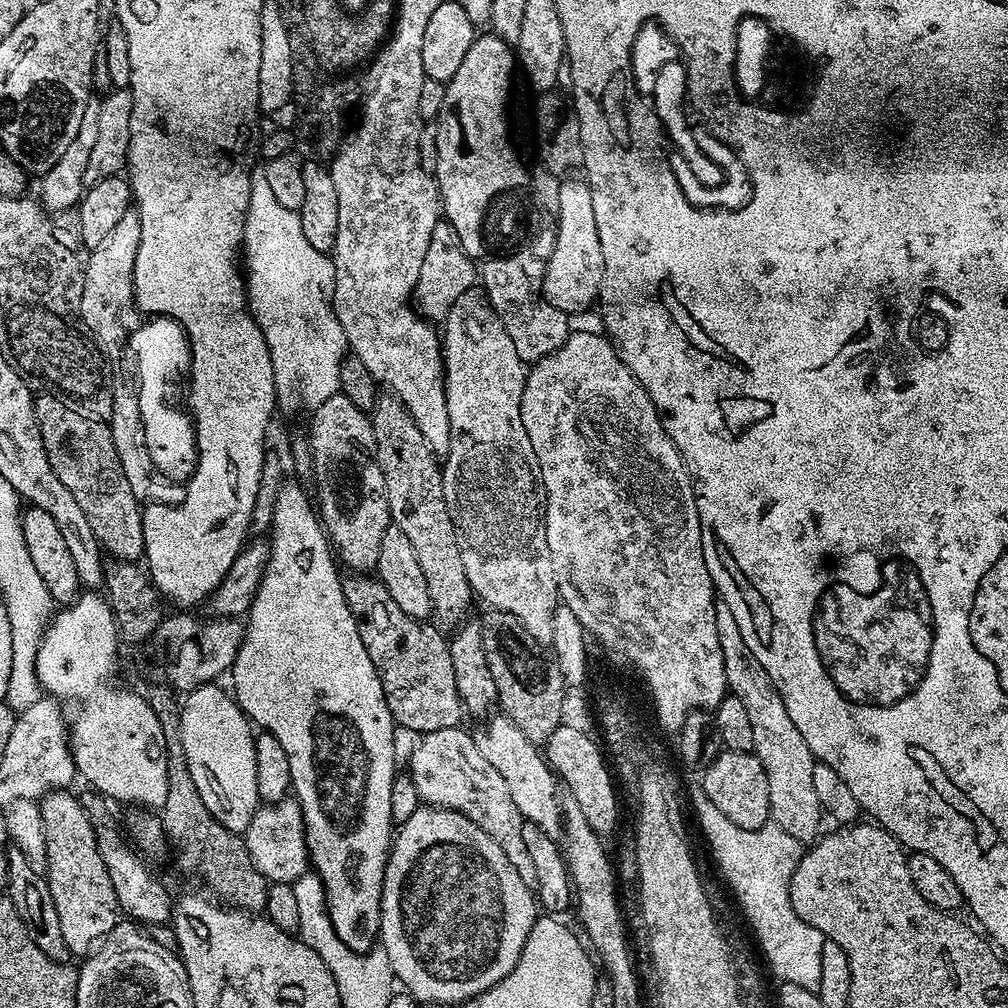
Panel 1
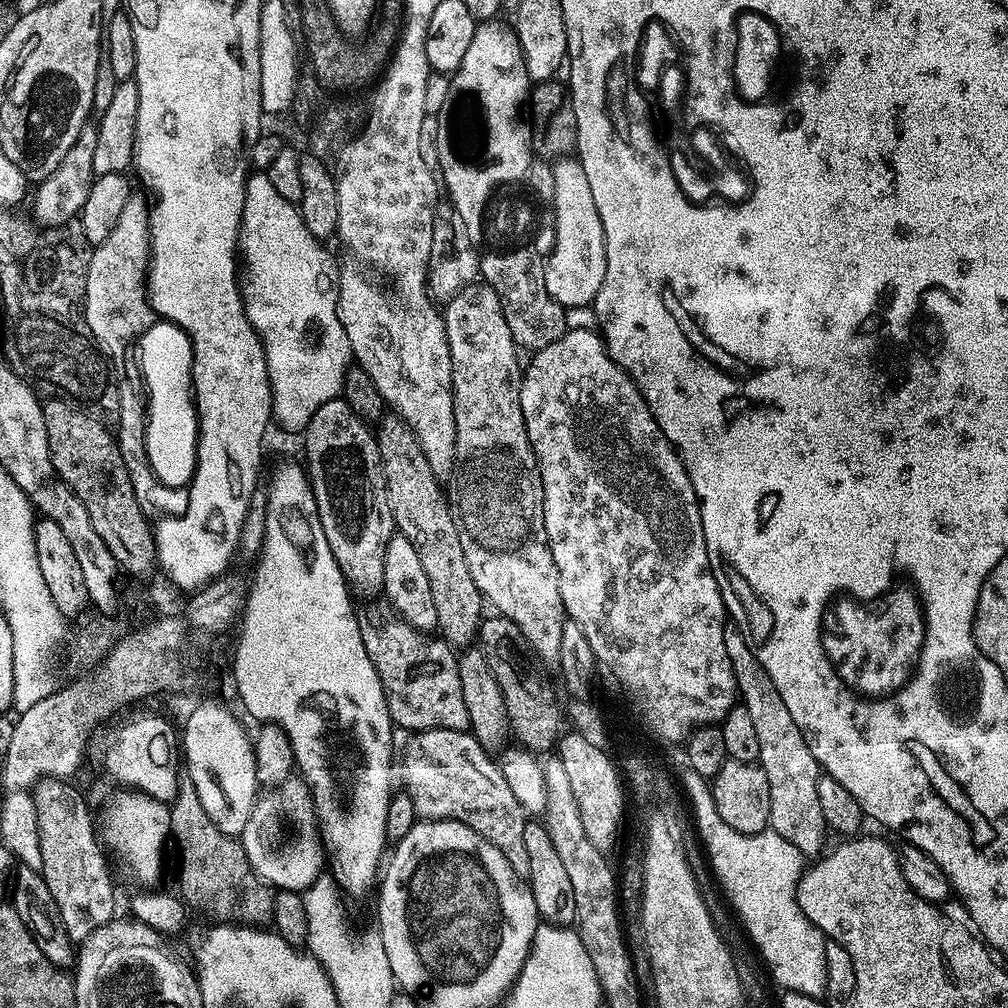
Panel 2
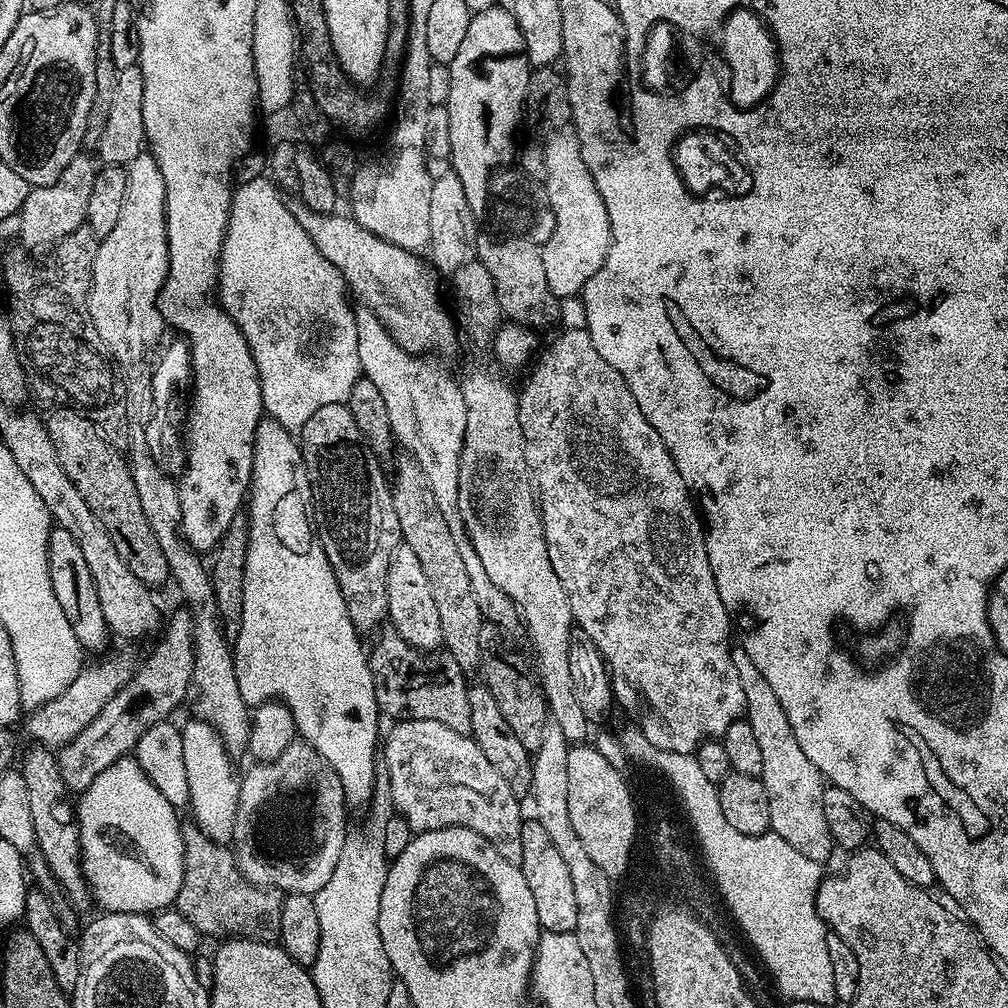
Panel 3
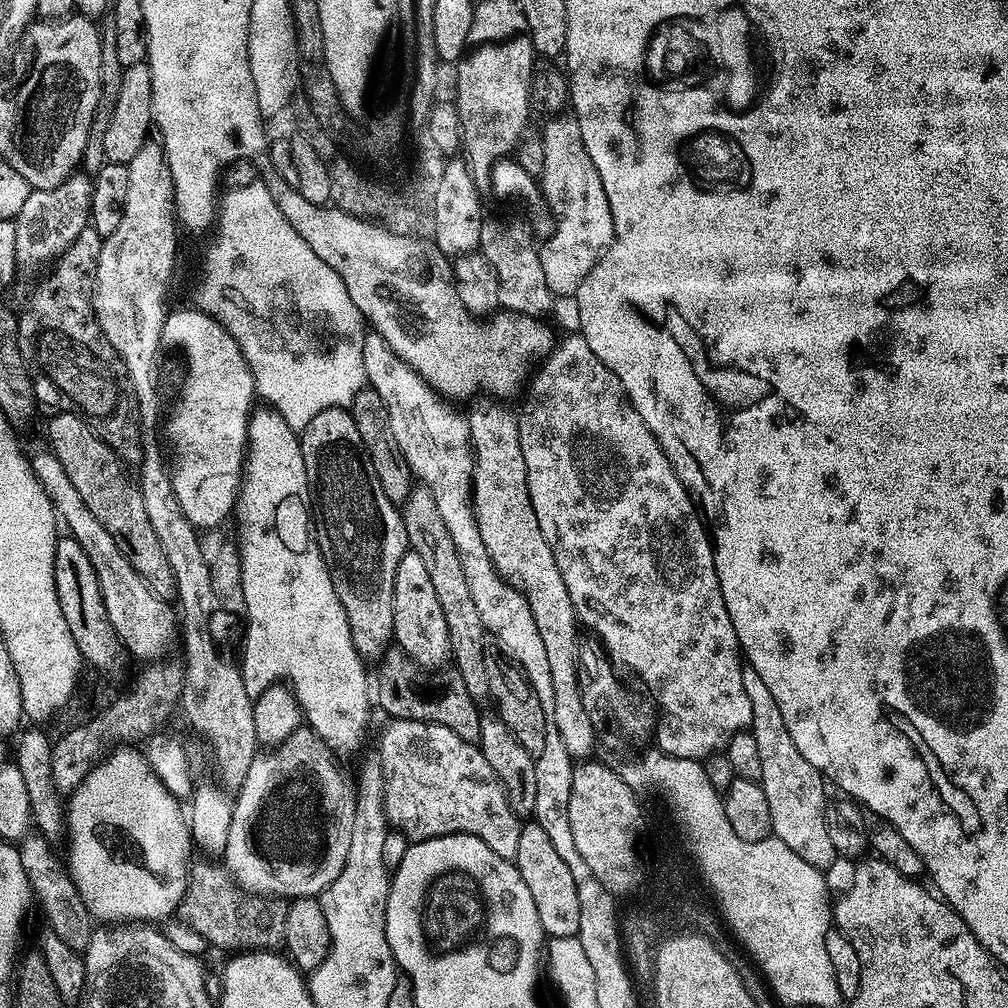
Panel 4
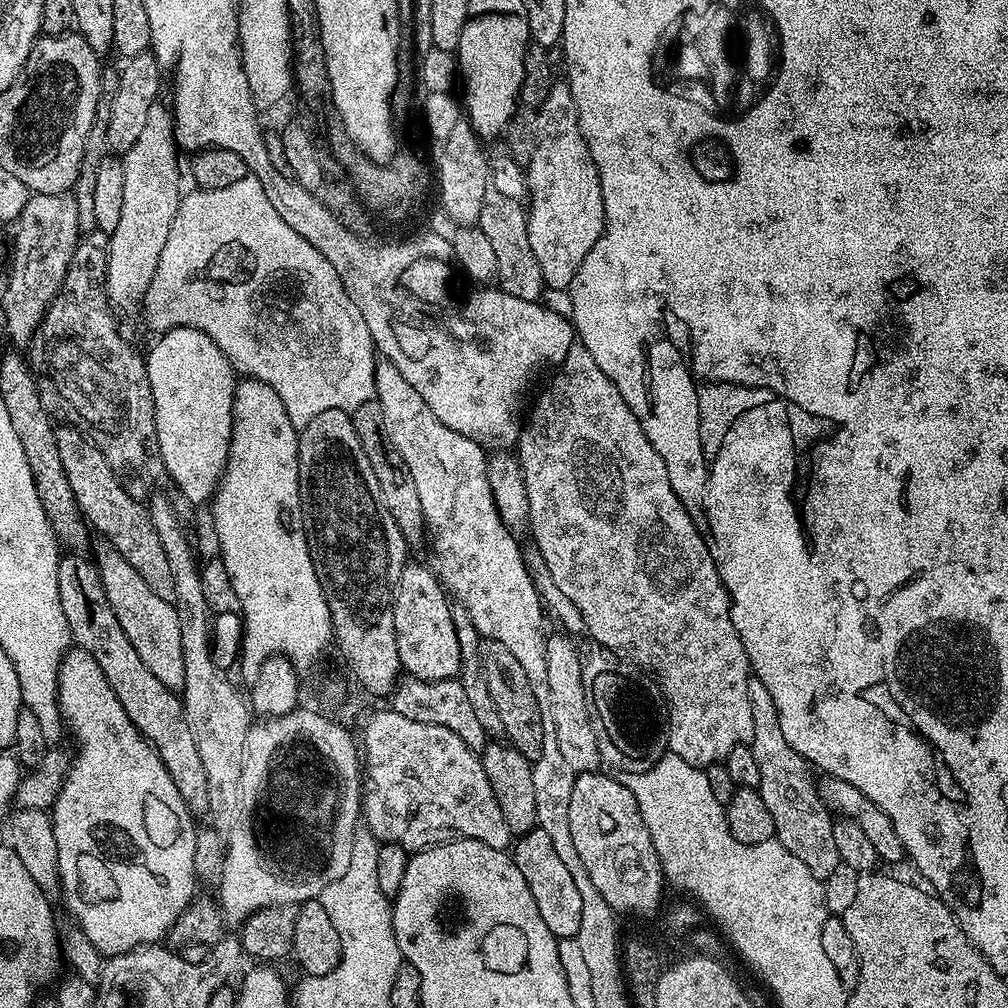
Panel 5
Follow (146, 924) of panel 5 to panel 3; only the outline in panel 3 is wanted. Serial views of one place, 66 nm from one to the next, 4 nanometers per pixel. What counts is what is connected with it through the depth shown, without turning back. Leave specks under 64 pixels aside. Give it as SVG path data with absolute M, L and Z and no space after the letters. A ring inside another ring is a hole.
M131 755L123 756L121 760L115 760L106 770L102 770L100 774L92 782L85 792L79 793L78 799L74 804L75 823L80 832L80 858L79 861L83 867L83 876L87 880L90 889L90 896L93 901L95 899L101 904L104 912L139 912L141 914L155 914L165 908L171 908L175 905L178 898L178 890L182 886L182 874L184 873L184 839L180 833L182 820L176 817L178 812L177 805L169 802L162 790L158 790L158 786L154 786L154 782L142 770L142 766Z

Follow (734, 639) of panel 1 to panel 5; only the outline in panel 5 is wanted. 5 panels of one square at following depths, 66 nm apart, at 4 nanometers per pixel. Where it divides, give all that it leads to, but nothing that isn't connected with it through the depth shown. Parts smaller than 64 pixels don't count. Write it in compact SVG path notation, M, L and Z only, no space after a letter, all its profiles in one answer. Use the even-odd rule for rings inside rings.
M752 678L748 682L748 693L754 714L754 734L750 745L758 766L763 769L758 791L766 806L770 806L770 814L774 814L775 839L779 840L782 846L786 846L786 850L790 850L794 858L800 859L806 865L806 870L810 870L810 874L814 874L821 882L827 881L827 876L834 875L836 868L841 867L840 855L834 843L833 813L829 812L827 806L820 801L816 784L808 777L809 765L796 753L794 746L786 742L786 737L782 734L782 722L778 722L778 710L774 706L774 698L770 698L770 690L766 690L766 686L762 686L760 680Z

